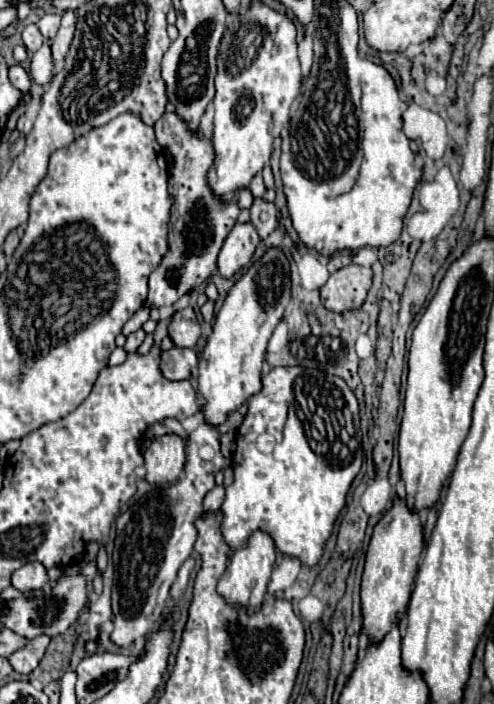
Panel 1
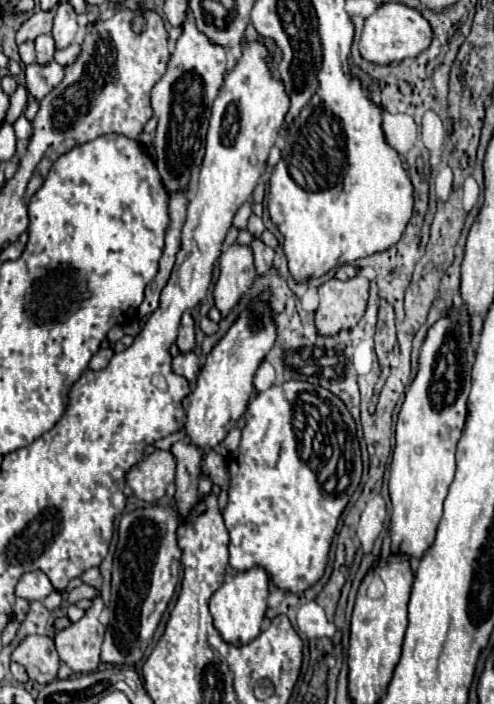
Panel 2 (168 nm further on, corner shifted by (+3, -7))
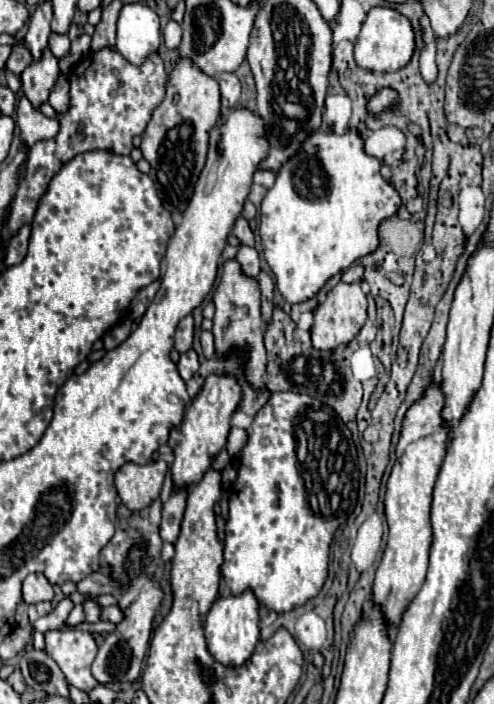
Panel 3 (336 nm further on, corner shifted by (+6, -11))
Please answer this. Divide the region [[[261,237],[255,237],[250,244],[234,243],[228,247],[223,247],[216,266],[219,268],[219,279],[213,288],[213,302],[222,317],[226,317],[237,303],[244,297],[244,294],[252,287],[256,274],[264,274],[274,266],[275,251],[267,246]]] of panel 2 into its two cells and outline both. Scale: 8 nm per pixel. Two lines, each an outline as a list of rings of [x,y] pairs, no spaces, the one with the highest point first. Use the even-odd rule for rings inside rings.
[[[255,237],[250,242],[251,250],[254,253],[254,265],[256,274],[264,274],[272,266],[274,266],[275,251],[270,246],[267,246],[261,237]]]
[[[236,242],[223,247],[216,266],[219,268],[219,279],[213,288],[213,302],[221,316],[226,317],[252,287],[256,277],[254,253],[250,244]]]

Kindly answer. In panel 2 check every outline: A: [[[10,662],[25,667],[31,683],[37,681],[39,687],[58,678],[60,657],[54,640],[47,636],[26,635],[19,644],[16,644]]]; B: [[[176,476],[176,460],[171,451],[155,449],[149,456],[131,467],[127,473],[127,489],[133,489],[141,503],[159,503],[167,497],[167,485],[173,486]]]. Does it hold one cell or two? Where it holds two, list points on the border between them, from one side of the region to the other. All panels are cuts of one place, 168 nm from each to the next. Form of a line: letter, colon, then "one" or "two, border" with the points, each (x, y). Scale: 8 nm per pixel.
A: one
B: one

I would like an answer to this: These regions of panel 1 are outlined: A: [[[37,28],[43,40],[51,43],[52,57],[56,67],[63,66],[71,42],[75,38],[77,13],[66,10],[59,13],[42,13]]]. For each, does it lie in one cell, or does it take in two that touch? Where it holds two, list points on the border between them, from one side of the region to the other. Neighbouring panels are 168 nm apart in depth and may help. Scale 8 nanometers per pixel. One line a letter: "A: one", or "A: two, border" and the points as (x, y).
A: two, border (61, 12), (58, 29), (50, 41)

